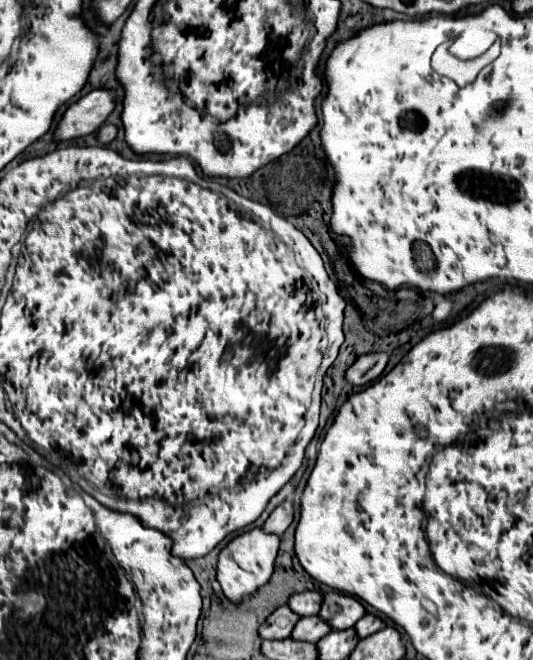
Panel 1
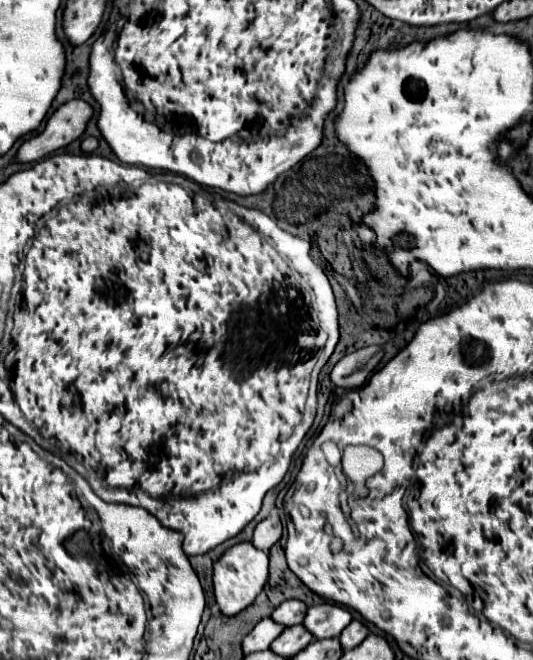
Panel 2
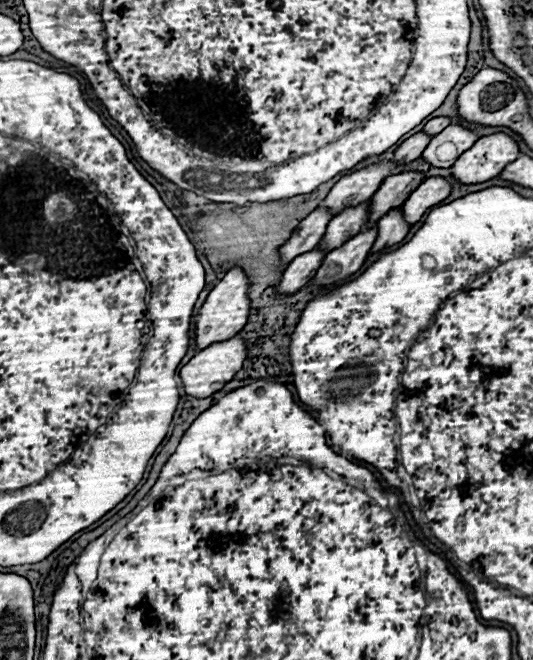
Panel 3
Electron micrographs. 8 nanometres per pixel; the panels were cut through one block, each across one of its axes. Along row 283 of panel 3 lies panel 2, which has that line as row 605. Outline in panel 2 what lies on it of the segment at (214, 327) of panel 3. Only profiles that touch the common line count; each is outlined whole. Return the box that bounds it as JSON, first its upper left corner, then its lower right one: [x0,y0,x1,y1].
[214,542,268,616]

